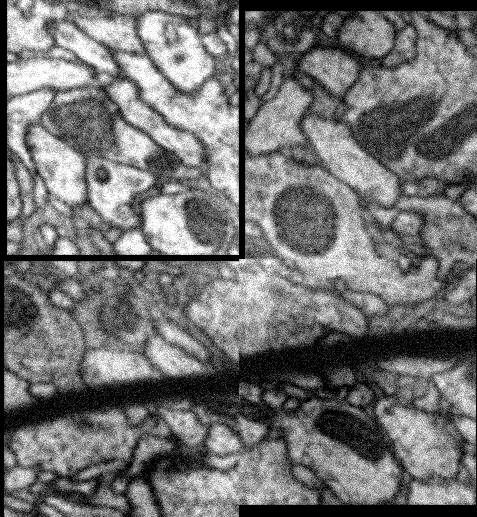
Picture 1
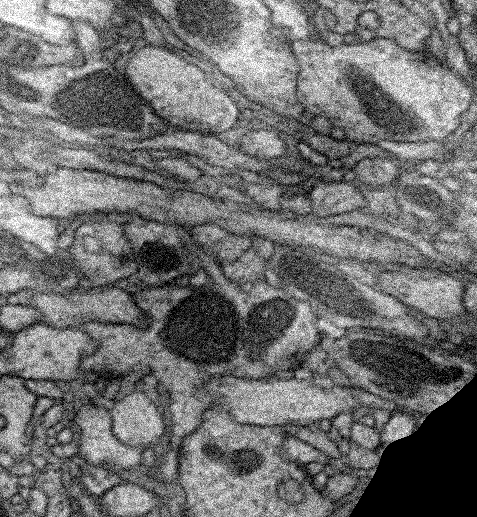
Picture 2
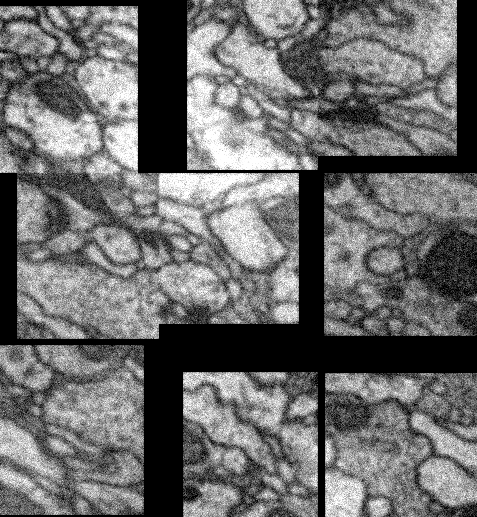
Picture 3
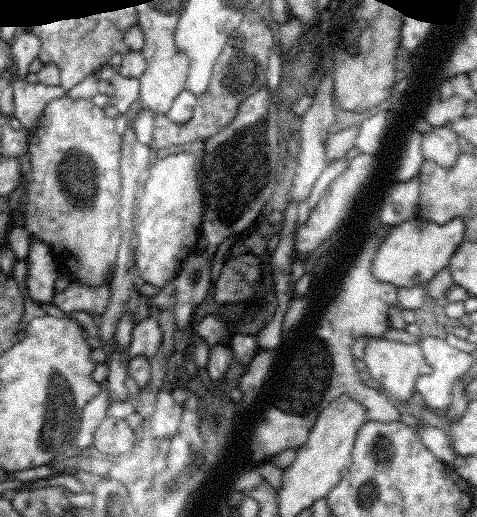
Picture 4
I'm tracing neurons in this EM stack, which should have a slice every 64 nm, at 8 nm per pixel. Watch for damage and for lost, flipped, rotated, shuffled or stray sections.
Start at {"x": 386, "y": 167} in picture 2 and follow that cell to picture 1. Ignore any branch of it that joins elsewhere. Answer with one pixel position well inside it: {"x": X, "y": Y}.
{"x": 361, "y": 395}

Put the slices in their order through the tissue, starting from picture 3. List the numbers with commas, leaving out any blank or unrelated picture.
3, 1, 4, 2

